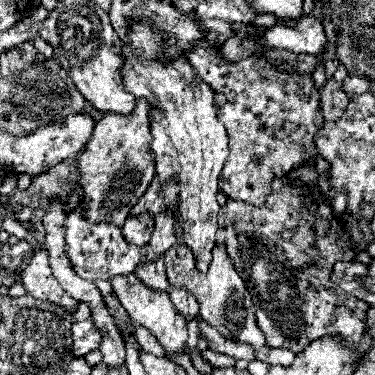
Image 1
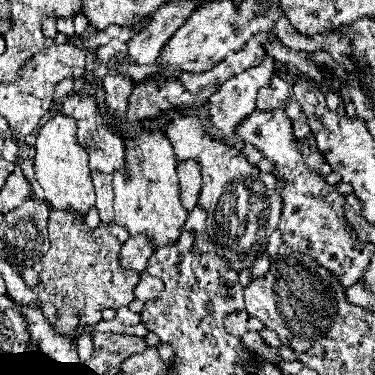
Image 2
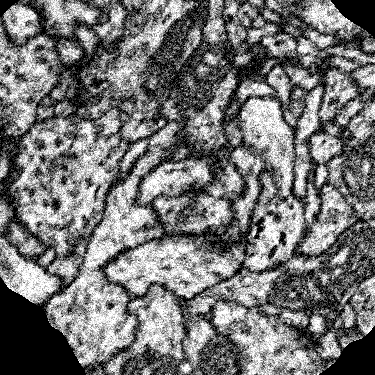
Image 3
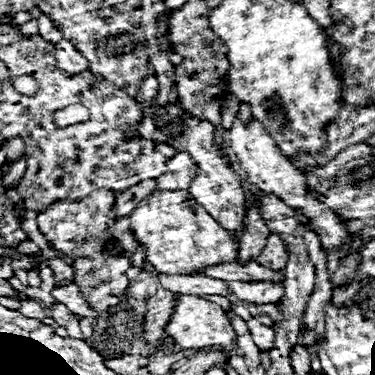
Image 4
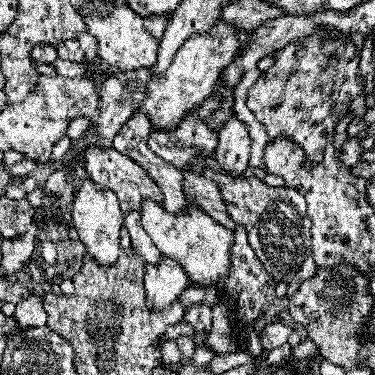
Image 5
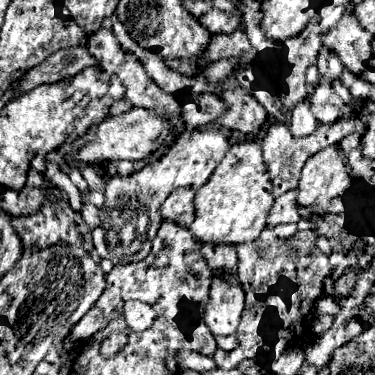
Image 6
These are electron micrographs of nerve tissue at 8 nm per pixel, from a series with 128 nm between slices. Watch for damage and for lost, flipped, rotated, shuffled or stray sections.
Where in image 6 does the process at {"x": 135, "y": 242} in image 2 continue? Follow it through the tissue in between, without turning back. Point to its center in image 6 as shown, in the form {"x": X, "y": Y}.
{"x": 223, "y": 258}

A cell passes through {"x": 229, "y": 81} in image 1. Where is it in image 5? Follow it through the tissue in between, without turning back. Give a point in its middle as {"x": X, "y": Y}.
{"x": 295, "y": 93}

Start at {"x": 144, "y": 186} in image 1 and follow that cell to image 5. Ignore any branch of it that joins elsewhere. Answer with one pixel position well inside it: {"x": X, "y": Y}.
{"x": 193, "y": 72}

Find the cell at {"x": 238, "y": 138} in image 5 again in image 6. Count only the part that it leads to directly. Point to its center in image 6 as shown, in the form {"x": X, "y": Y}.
{"x": 141, "y": 90}

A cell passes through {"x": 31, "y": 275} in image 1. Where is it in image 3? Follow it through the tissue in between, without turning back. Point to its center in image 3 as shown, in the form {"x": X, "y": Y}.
{"x": 337, "y": 213}

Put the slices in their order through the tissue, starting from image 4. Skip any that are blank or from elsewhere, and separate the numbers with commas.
4, 6, 2, 5, 3, 1

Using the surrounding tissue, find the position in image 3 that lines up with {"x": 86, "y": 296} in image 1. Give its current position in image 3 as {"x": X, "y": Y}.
{"x": 318, "y": 177}

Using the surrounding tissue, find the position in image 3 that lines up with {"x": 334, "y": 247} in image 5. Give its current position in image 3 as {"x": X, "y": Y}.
{"x": 171, "y": 48}

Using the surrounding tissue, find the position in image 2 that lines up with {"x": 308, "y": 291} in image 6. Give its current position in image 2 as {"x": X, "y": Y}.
{"x": 63, "y": 254}

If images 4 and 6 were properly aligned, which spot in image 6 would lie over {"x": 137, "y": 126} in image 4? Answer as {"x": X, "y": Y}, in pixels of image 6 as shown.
{"x": 130, "y": 253}

